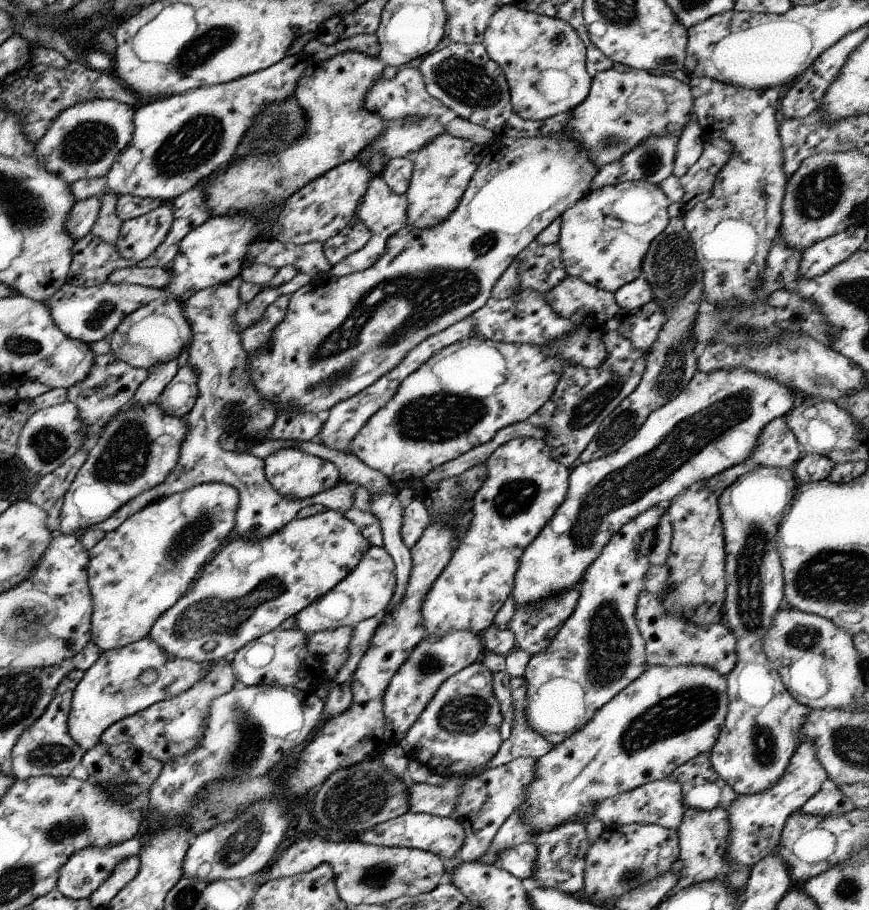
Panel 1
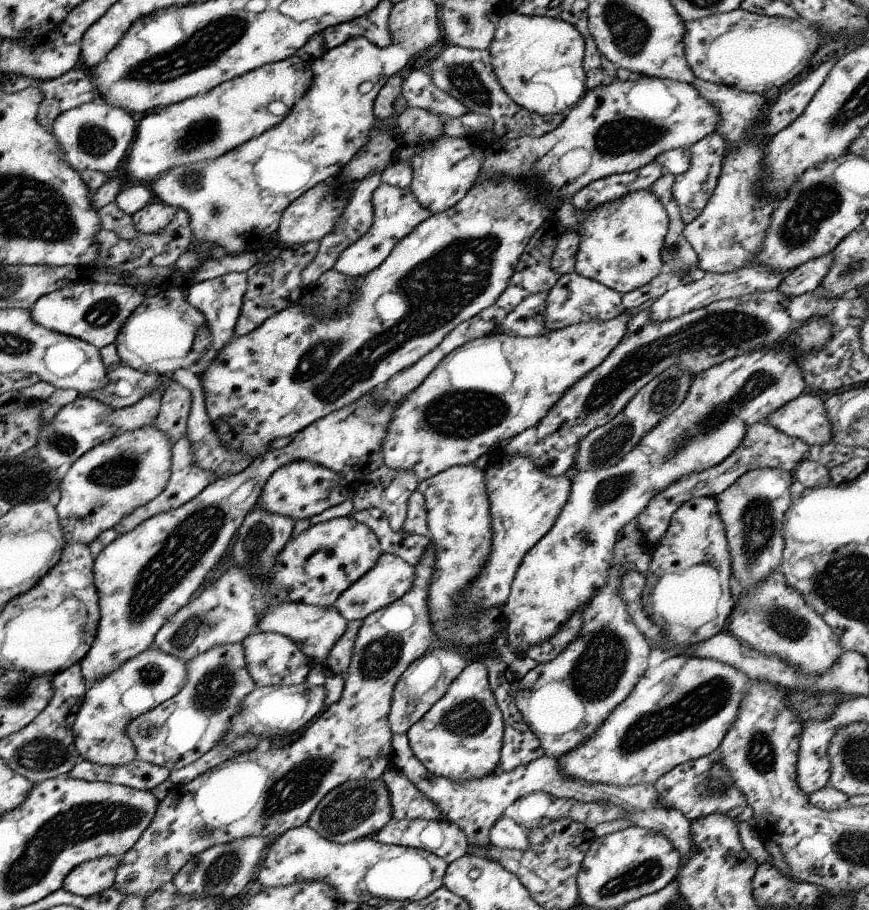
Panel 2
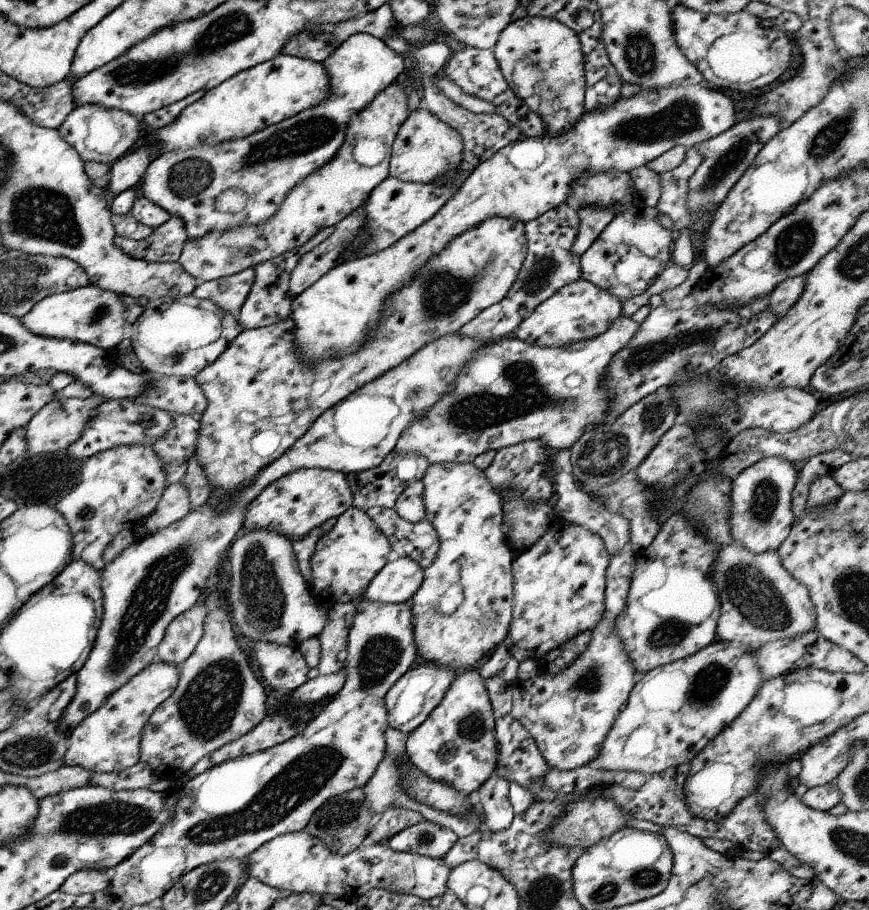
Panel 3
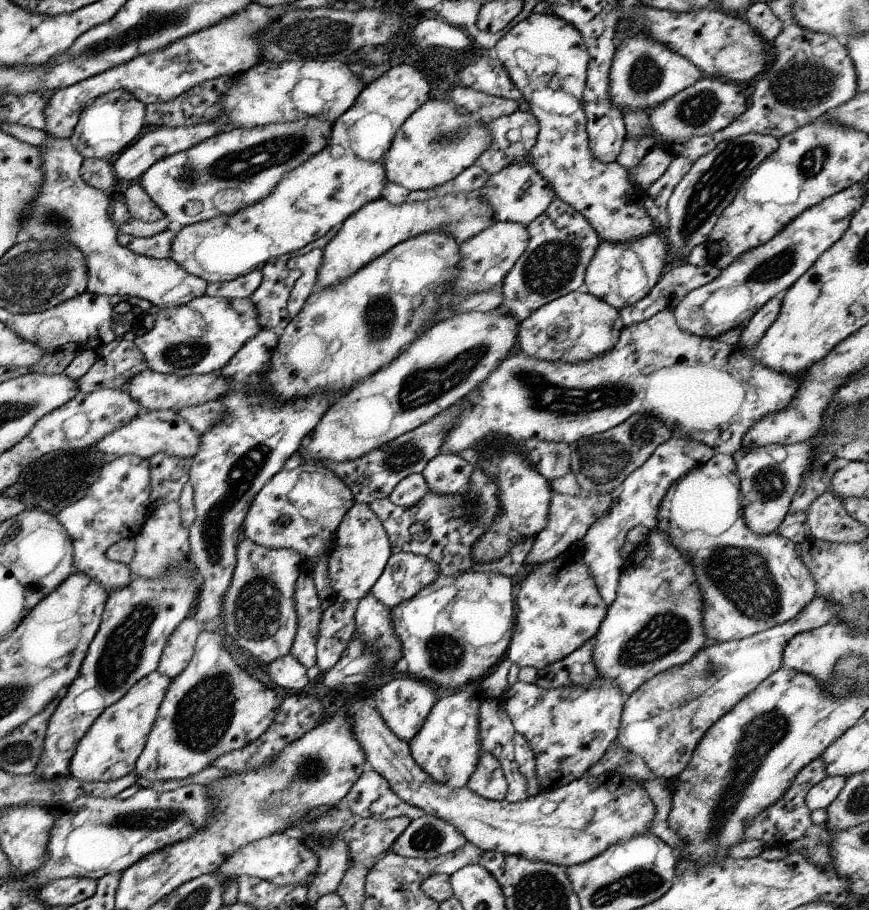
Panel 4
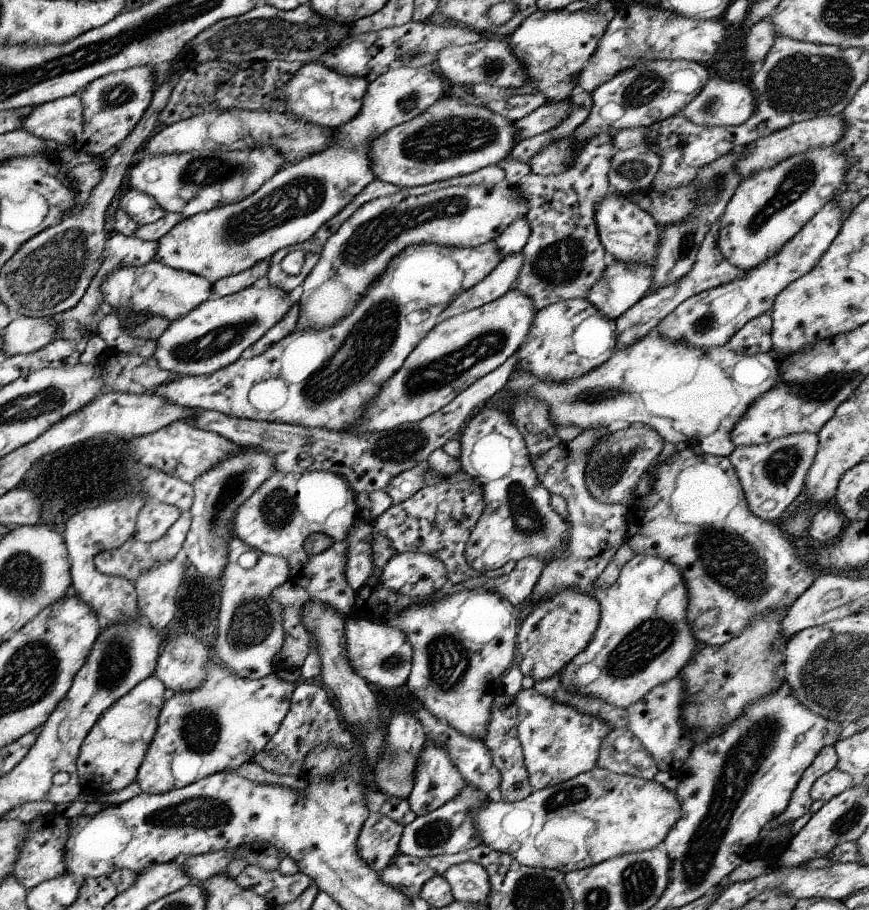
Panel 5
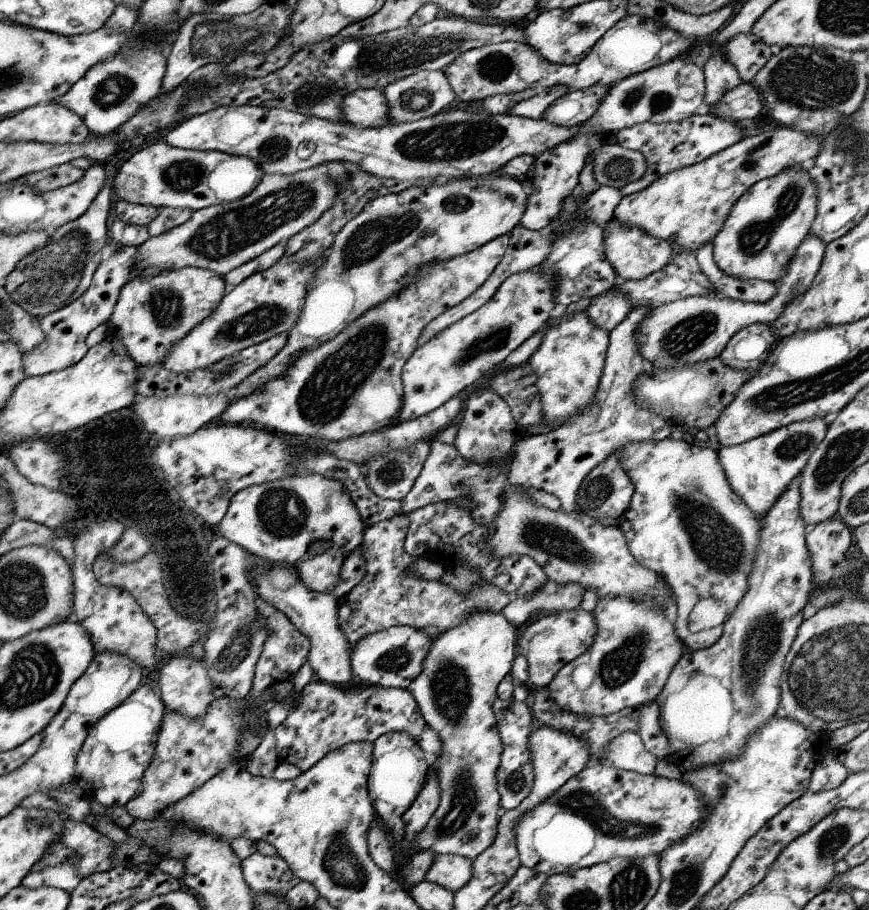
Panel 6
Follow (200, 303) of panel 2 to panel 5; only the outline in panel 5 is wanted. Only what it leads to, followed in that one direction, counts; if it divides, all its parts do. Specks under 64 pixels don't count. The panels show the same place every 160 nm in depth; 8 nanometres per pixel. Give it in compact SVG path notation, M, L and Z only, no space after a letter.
M268 259L260 260L257 264L252 264L244 271L216 280L212 283L211 299L232 295L251 286L255 280L267 274L270 267L268 264Z

